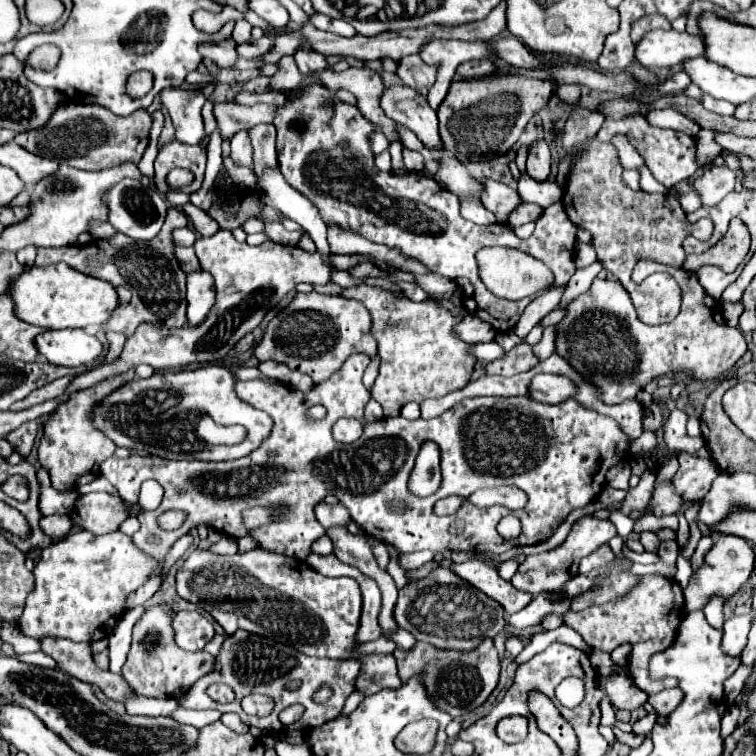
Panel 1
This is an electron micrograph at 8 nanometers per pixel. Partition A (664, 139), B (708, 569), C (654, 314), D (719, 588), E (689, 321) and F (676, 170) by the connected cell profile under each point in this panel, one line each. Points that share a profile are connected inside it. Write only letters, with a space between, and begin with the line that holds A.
A F
B D
C
E

